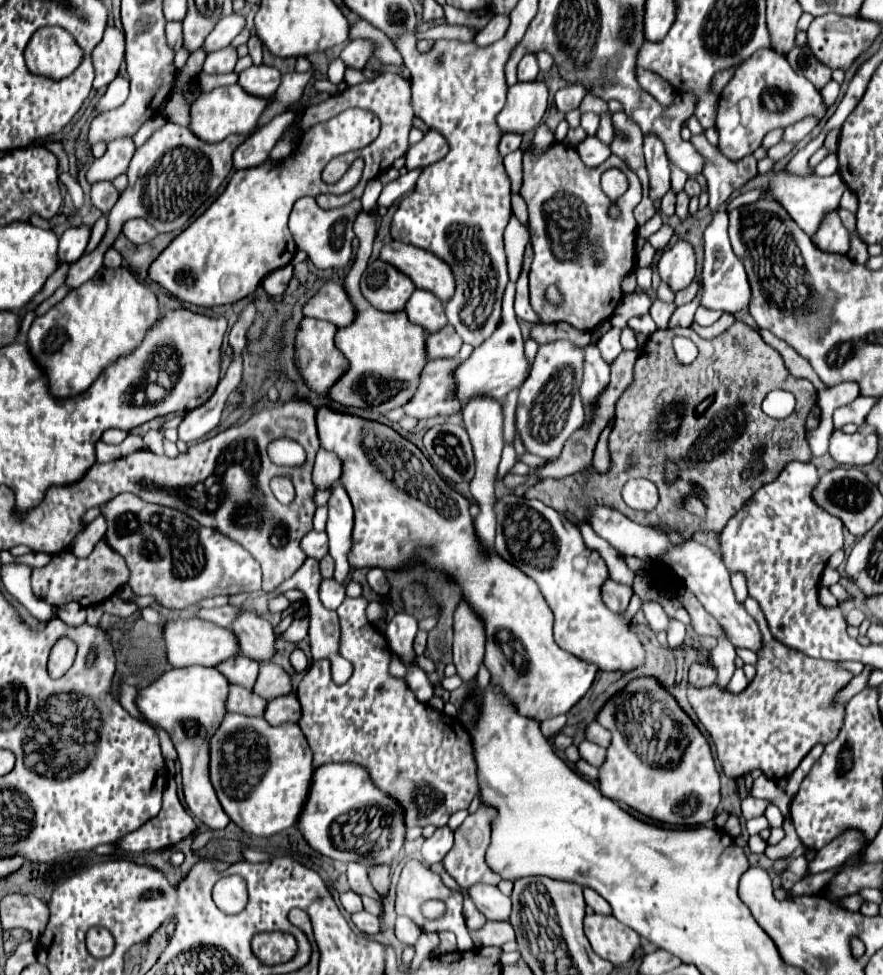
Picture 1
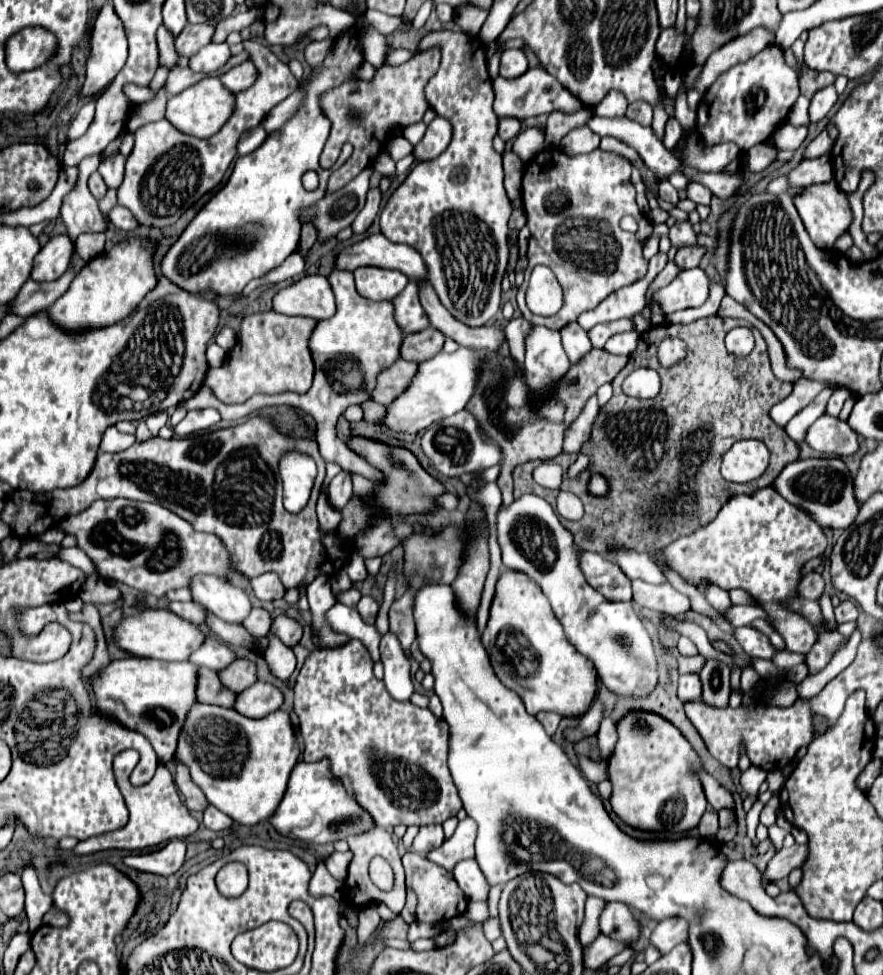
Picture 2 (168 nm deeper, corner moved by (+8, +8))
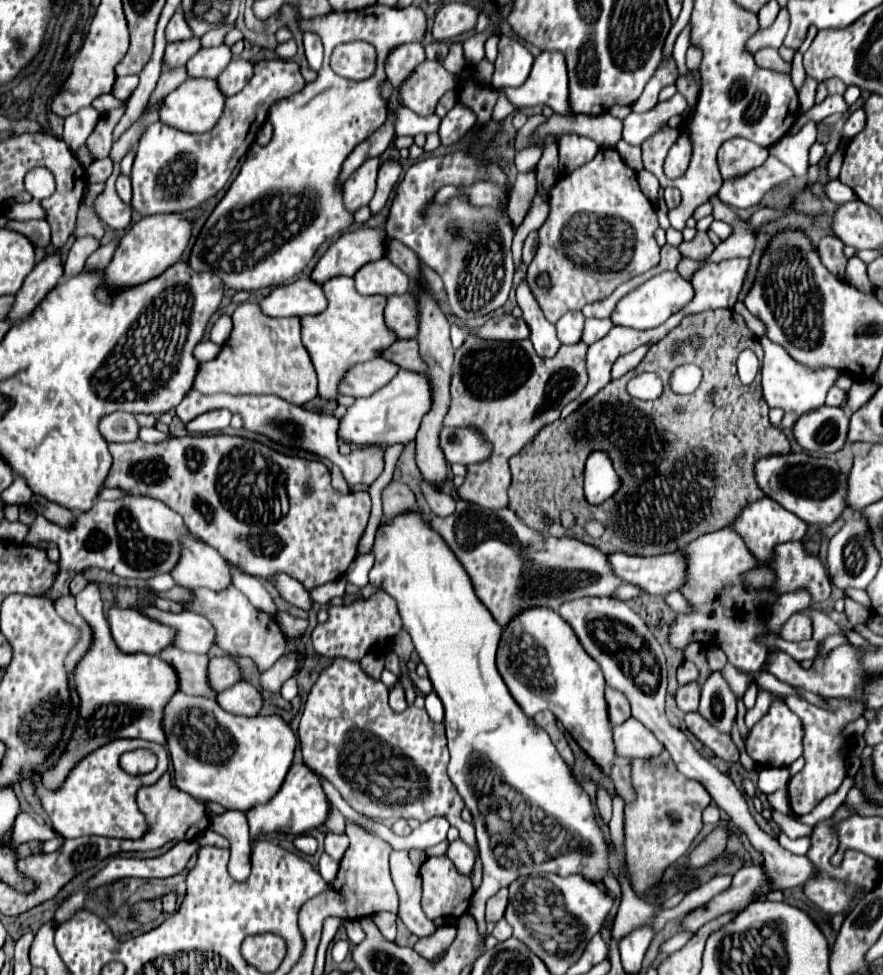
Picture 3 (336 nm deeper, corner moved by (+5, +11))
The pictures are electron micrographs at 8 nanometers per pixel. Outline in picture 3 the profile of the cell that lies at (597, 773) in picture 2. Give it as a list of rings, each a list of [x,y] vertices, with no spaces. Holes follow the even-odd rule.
[[[602,788],[598,790],[598,798],[596,798],[596,804],[598,804],[598,812],[600,812],[600,818],[604,820],[604,824],[610,822],[610,816],[612,816],[612,800],[608,796],[608,792],[604,792]]]

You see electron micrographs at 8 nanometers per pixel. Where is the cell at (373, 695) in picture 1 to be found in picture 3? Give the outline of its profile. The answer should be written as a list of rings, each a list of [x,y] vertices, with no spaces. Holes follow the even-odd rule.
[[[336,658],[330,668],[326,668],[318,682],[312,686],[306,700],[306,708],[300,720],[298,738],[302,744],[302,754],[306,766],[322,774],[332,786],[342,794],[342,798],[360,814],[368,818],[416,818],[426,822],[434,816],[444,816],[452,826],[460,830],[460,838],[476,852],[476,862],[472,870],[472,886],[478,890],[482,882],[482,864],[478,854],[475,828],[460,818],[464,802],[454,790],[446,774],[448,766],[448,746],[444,736],[444,724],[436,724],[428,718],[424,708],[406,708],[402,714],[394,714],[388,706],[388,688],[370,676],[366,676],[358,662],[346,658]]]

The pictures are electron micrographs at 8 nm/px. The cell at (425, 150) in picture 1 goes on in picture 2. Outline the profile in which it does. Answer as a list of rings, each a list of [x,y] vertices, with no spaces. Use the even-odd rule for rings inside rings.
[[[435,117],[423,135],[423,139],[413,147],[413,157],[417,161],[429,161],[441,155],[451,141],[451,123],[443,117]]]

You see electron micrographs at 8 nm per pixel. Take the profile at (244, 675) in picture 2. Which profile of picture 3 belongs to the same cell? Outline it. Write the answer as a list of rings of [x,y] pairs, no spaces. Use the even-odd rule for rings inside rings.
[[[214,656],[208,662],[208,682],[214,692],[222,692],[240,680],[240,668],[230,656]]]

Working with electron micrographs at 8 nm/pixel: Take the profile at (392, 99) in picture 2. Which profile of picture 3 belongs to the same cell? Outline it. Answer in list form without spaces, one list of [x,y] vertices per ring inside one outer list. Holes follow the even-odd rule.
[[[426,60],[420,64],[412,76],[402,86],[404,104],[420,116],[430,116],[436,110],[438,100],[444,92],[456,88],[458,80],[454,74],[446,72],[440,62]]]

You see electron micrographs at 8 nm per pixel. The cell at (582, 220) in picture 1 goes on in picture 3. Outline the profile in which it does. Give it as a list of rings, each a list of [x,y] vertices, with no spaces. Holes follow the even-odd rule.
[[[600,150],[598,158],[582,166],[582,170],[560,176],[556,186],[550,190],[550,216],[540,228],[538,252],[528,266],[526,276],[546,320],[556,324],[566,310],[582,310],[586,304],[610,296],[616,286],[654,268],[660,262],[660,246],[654,240],[656,228],[658,218],[652,202],[642,194],[636,172],[630,170],[616,150]],[[542,272],[550,276],[550,290],[544,290],[536,284],[536,278]]]

